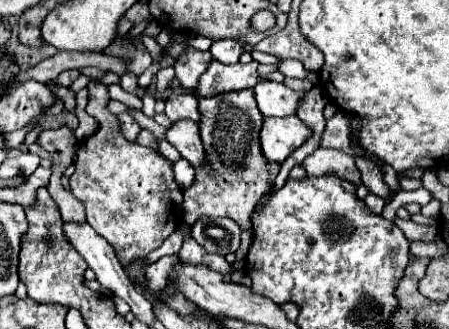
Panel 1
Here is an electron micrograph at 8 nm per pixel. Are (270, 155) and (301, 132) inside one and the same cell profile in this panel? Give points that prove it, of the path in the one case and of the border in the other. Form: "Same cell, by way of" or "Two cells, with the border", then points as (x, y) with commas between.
Same cell, by way of (272, 134)

